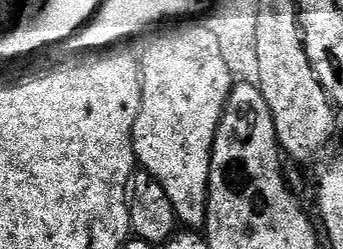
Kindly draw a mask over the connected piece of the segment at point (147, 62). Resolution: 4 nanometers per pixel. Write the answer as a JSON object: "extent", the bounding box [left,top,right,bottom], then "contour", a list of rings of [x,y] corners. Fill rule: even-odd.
{"extent":[134,22,234,230],"contour":[[[184,22],[181,28],[172,28],[156,36],[148,44],[144,56],[139,57],[142,78],[142,110],[138,110],[138,122],[134,122],[134,150],[139,167],[150,173],[166,190],[174,205],[177,221],[185,229],[200,230],[208,217],[208,179],[212,147],[216,131],[224,117],[224,107],[234,87],[234,77],[222,58],[218,38],[209,30],[207,23]]]}

